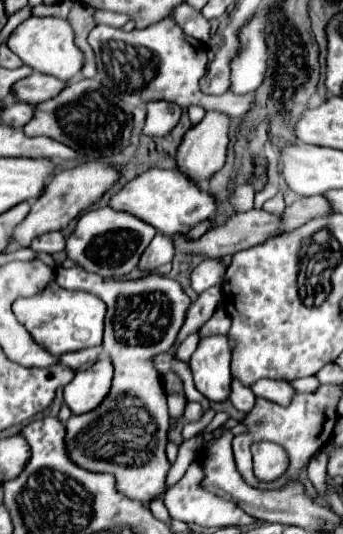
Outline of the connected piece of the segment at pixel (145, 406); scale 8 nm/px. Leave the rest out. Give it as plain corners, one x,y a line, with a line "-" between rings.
75,265
71,269
59,267
55,271
55,279
61,287
93,293
107,305
103,349
109,349
109,355
111,355
113,367
115,367
113,387
111,387
111,393
107,395
107,399
91,413
71,415
71,419
67,421
65,447
67,447
69,459
75,461
85,471
115,475
115,487
119,493
147,505
149,501
161,497
167,491
165,479
171,469
171,463
167,461
167,455
165,455
167,429
169,429
167,395
165,395
163,383
159,379
159,373
149,363
149,359
153,355
165,353
173,347
173,341
177,339
177,333
179,333
181,325
185,323
185,315
191,305
191,299
187,297
187,293
181,289
181,285
177,281
157,275
157,273
137,279
137,281
105,281
105,279
99,279
99,275
91,275

